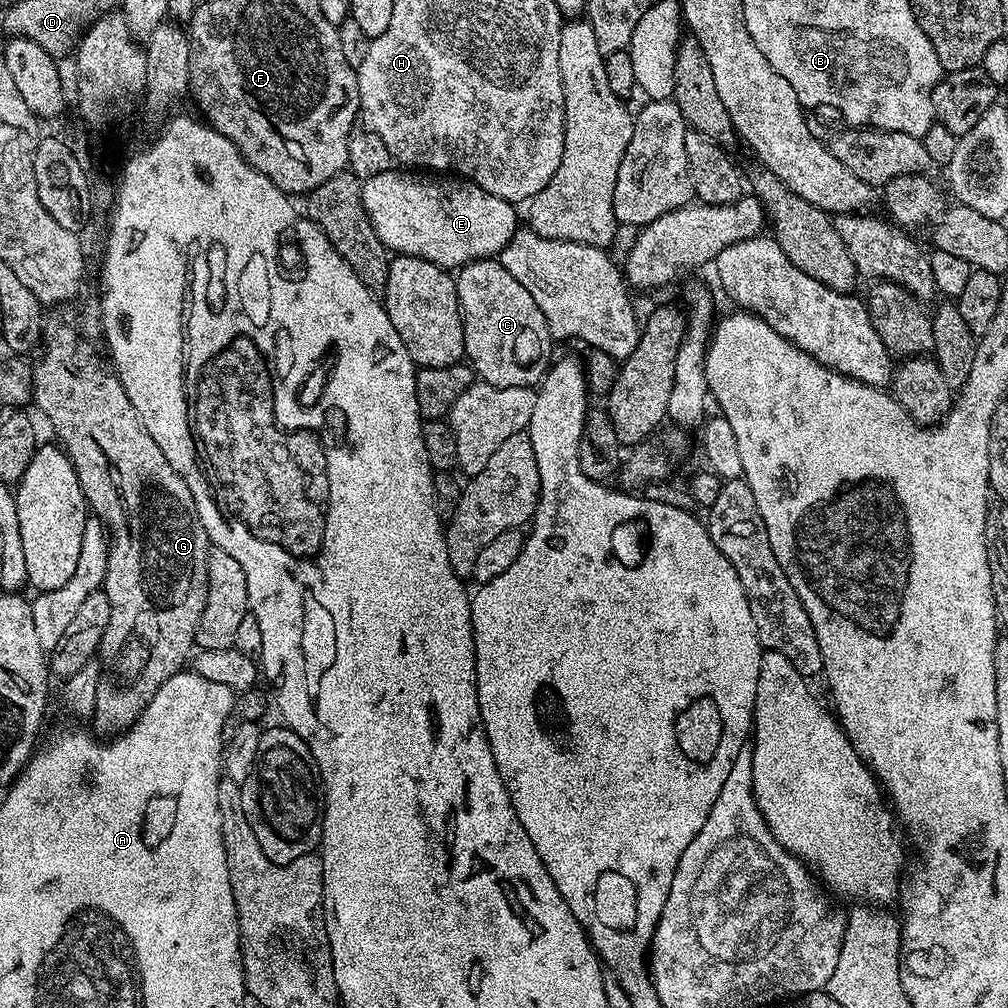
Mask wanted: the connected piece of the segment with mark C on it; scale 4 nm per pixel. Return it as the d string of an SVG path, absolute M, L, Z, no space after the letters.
M496 258L465 264L455 277L464 320L464 354L473 373L483 383L499 388L539 385L553 363L554 341L530 290Z

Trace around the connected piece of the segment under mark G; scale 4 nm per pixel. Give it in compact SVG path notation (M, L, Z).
M56 310L52 317L50 315L43 321L42 347L39 349L40 357L34 360L32 367L32 397L34 405L42 415L48 416L48 424L56 431L55 439L59 441L65 452L72 460L73 466L78 474L80 488L84 491L84 499L87 500L91 515L106 525L110 533L108 542L108 569L104 579L103 592L110 598L110 622L106 622L106 630L102 634L102 642L98 649L98 659L100 662L100 678L96 687L96 701L94 710L90 717L91 727L95 735L100 738L115 738L121 732L126 732L131 724L142 714L142 710L154 698L156 691L170 678L175 672L181 671L184 664L189 663L190 657L194 652L196 644L196 627L202 618L202 610L206 606L206 594L208 593L208 553L210 551L210 541L202 522L198 518L198 510L194 506L194 498L190 494L190 486L186 486L184 479L166 462L166 454L158 447L158 442L150 438L142 418L138 418L138 410L134 410L134 402L126 398L122 382L107 367L100 365L98 357L92 353L93 345L82 335L81 329L76 328L63 316L63 311Z

